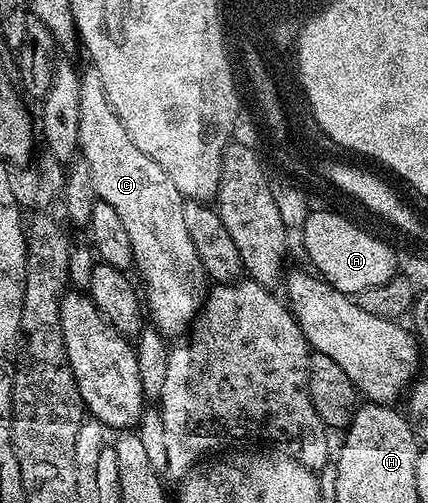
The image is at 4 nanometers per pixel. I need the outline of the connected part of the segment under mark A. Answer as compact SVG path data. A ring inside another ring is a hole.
M314 208L299 227L301 242L305 245L308 265L336 290L356 296L375 284L387 284L398 273L399 258L381 238L368 234L361 226L356 226L349 218L336 214L333 210Z

